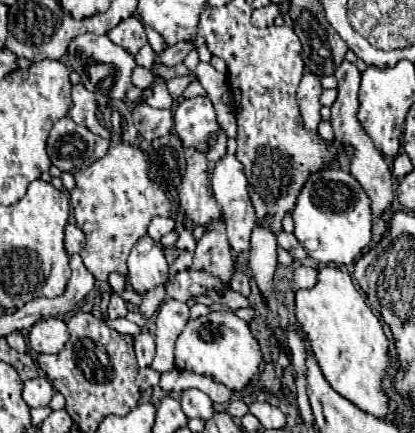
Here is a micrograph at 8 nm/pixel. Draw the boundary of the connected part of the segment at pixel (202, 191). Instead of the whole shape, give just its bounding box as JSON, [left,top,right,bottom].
[178,130,226,228]

